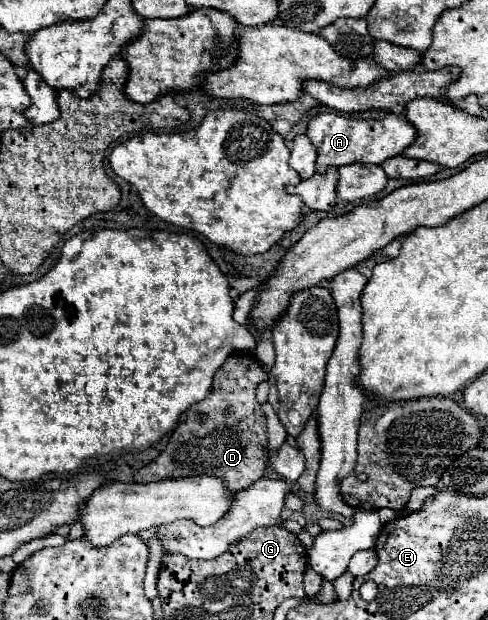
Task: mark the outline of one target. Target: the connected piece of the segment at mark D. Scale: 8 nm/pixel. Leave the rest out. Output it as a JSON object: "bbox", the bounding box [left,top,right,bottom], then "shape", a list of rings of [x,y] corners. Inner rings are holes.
{"bbox":[134,350,268,492],"shape":[[[246,350],[230,354],[224,366],[214,374],[210,394],[184,412],[184,418],[170,434],[166,448],[152,464],[134,474],[134,482],[148,484],[166,478],[176,480],[212,474],[224,482],[228,492],[238,492],[262,478],[264,468],[268,466],[268,430],[264,410],[256,400],[256,386],[266,378],[268,372],[262,368],[256,354]],[[226,408],[232,408],[228,416],[224,414]],[[198,414],[206,416],[204,424],[198,422]]]}

